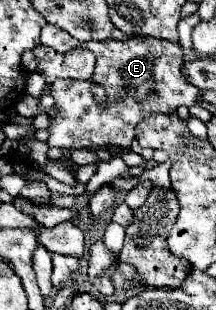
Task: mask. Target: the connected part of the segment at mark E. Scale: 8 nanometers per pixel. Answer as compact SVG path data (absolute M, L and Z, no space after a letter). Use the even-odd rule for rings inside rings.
M45 24L41 30L41 44L51 46L57 52L71 48L89 48L97 56L97 66L91 82L57 80L51 84L51 96L59 114L51 118L49 146L57 148L87 148L87 146L121 146L129 148L135 138L135 126L147 114L169 114L183 106L199 104L199 90L185 82L181 64L183 52L179 44L167 40L103 40L103 42L79 42L57 26ZM87 84L101 84L107 92L107 106L99 106L93 94L87 94Z

